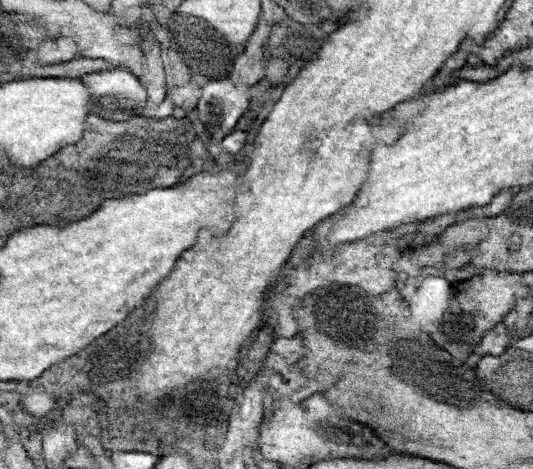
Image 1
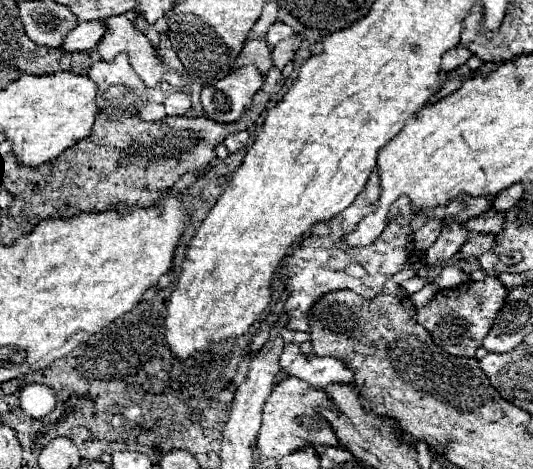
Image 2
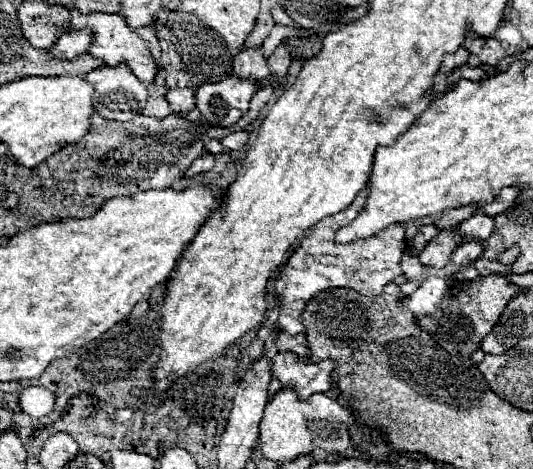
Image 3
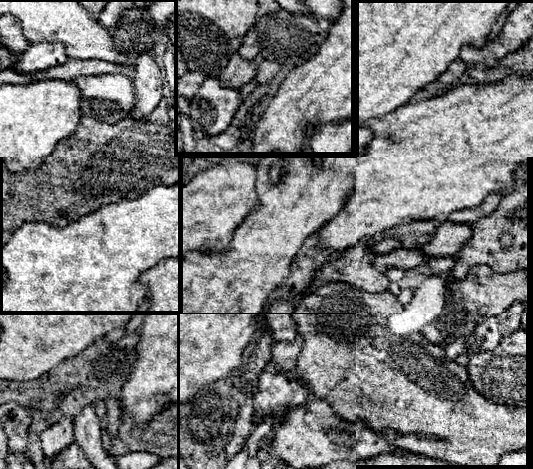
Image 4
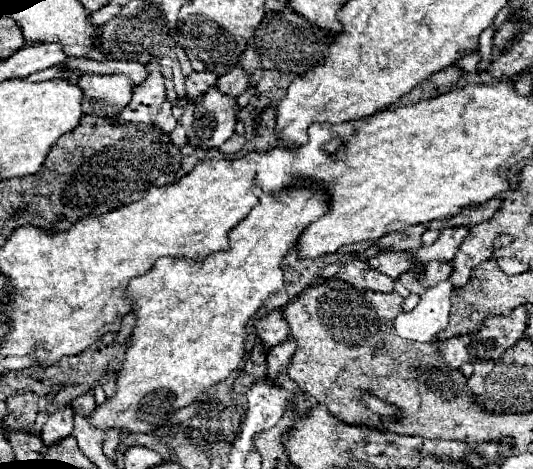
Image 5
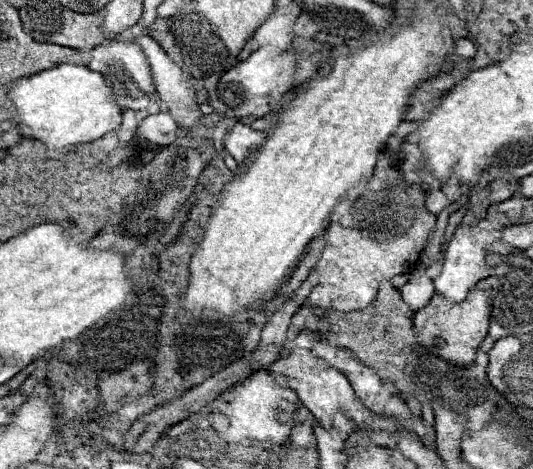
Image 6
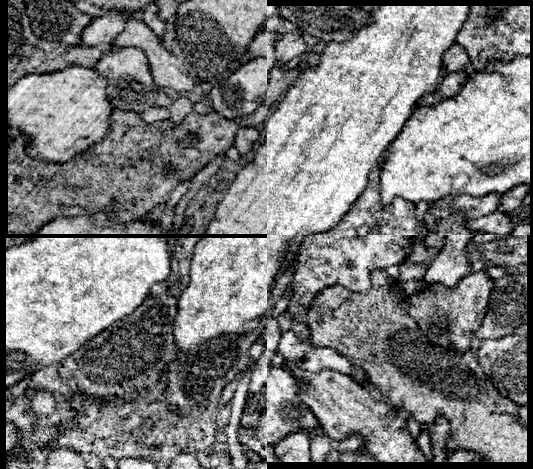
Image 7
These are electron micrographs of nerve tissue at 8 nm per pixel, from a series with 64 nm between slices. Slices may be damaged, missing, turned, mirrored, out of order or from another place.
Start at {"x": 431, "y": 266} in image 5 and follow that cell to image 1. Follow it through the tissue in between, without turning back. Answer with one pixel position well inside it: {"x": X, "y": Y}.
{"x": 456, "y": 258}

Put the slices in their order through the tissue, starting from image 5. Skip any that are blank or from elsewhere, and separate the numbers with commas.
5, 4, 1, 3, 2, 7, 6

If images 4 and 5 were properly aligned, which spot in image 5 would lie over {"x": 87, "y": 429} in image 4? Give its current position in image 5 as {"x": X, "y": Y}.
{"x": 88, "y": 428}

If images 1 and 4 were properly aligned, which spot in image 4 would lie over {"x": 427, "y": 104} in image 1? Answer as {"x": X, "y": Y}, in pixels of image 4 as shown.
{"x": 430, "y": 106}

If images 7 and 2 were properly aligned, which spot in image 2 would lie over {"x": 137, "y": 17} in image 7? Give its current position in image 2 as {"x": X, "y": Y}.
{"x": 130, "y": 18}

